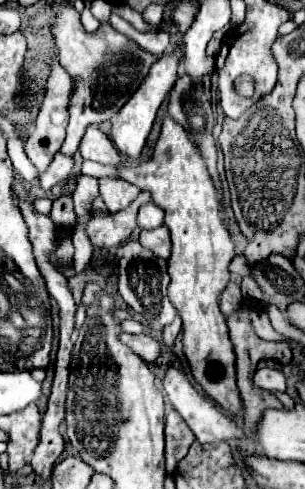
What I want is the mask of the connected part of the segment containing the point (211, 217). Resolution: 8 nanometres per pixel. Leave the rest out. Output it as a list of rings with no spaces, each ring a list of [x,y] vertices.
[[[168,115],[154,149],[154,159],[138,167],[120,167],[118,175],[138,189],[148,189],[154,203],[166,213],[164,225],[172,239],[172,255],[168,259],[172,281],[168,299],[182,317],[184,355],[196,383],[228,415],[242,417],[242,399],[236,387],[236,355],[230,345],[226,317],[220,311],[220,295],[230,281],[228,265],[234,257],[234,243],[224,227],[218,195],[206,163],[196,145],[188,139],[188,133]]]

